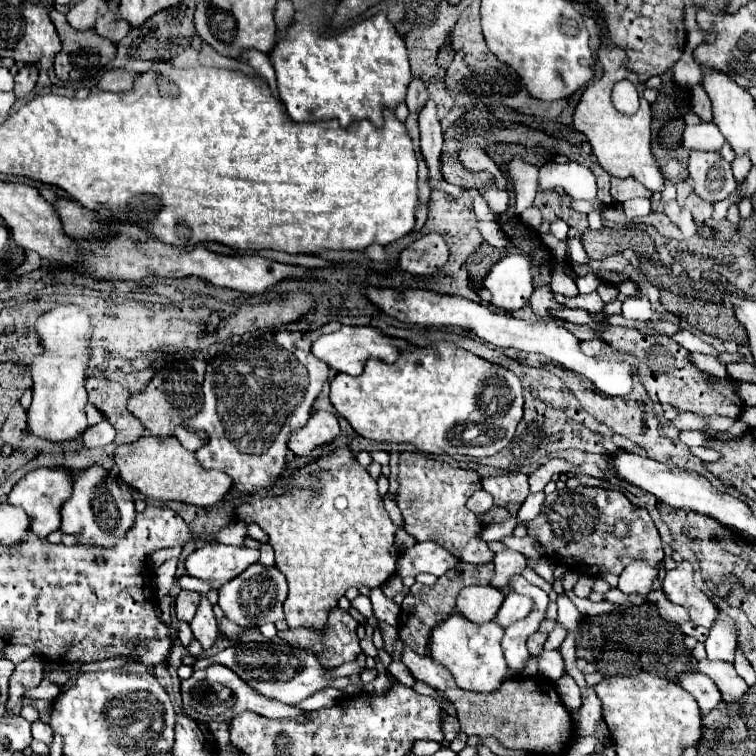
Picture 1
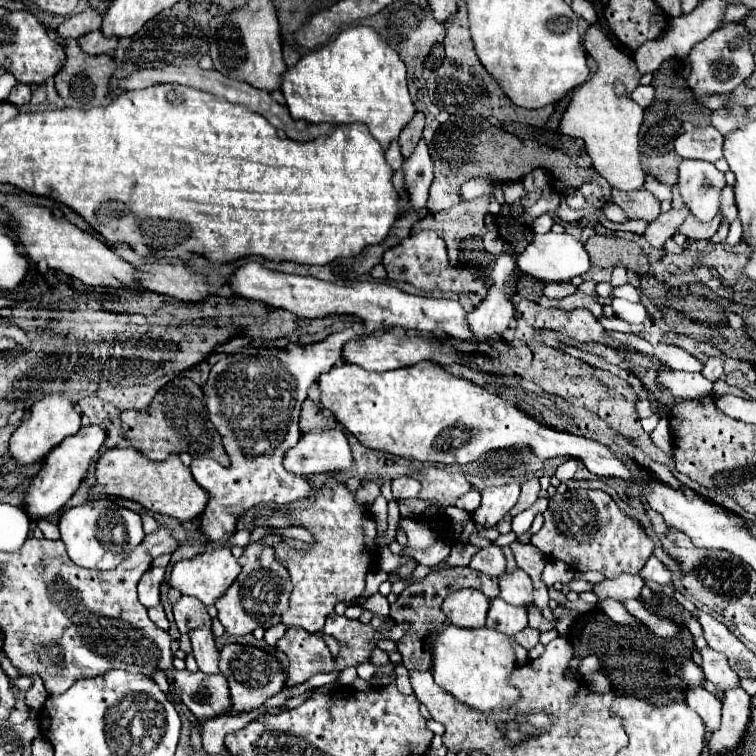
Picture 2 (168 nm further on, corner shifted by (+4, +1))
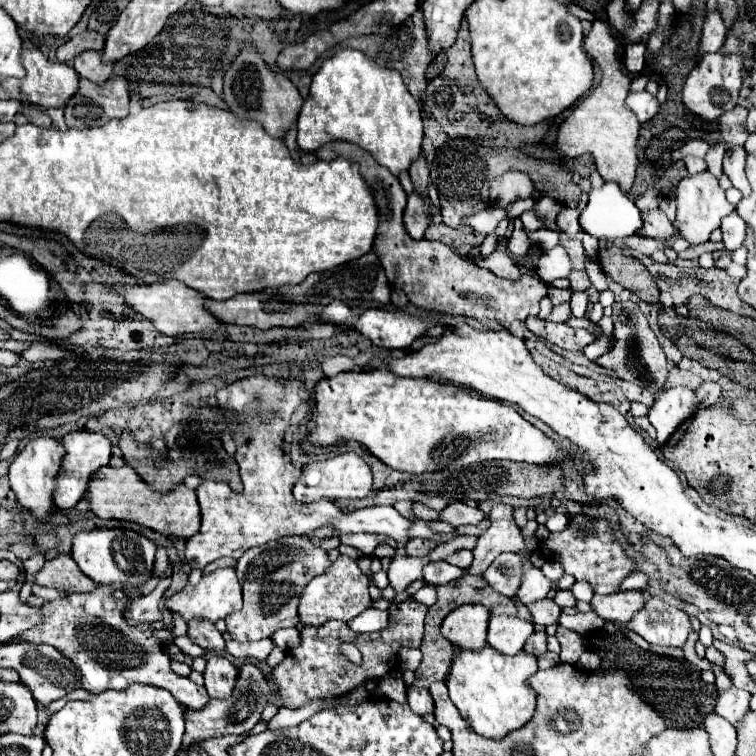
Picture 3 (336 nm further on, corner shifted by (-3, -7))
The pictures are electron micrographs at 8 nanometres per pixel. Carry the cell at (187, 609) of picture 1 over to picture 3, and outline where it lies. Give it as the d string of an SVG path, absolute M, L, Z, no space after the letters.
M209 620L189 624L187 636L207 652L215 652L215 654L225 652L225 640L223 640L221 632L215 628L215 624Z

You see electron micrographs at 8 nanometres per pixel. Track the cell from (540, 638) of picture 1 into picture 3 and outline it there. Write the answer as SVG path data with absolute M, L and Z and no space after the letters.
M535 632L527 644L525 644L525 652L529 654L535 654L535 656L541 656L547 652L547 634L545 632Z

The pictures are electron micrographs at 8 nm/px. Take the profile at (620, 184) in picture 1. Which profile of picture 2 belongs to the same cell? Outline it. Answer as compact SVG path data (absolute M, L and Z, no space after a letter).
M612 190L612 202L618 204L630 218L652 222L660 214L660 202L648 190Z

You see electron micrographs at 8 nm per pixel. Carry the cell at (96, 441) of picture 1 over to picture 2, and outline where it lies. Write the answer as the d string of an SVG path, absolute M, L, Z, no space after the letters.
M98 424L82 426L78 434L62 440L44 460L40 472L32 478L28 490L24 492L24 510L32 520L48 518L64 508L64 504L72 498L72 494L78 490L82 478L86 476L88 464L98 456L100 446L106 440L106 432Z

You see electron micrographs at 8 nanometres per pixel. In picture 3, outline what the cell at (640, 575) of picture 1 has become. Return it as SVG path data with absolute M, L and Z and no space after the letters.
M627 590L627 592L613 592L607 596L595 594L589 604L593 612L597 612L603 620L615 620L627 624L631 616L643 608L645 600L639 590Z

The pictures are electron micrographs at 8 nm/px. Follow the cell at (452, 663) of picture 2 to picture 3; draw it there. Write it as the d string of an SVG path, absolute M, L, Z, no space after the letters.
M485 646L483 650L459 650L453 658L453 666L445 680L449 698L457 706L461 718L469 722L475 734L485 738L503 738L509 732L521 728L535 712L535 690L529 686L529 678L537 672L537 658L523 650L515 656L505 656Z

